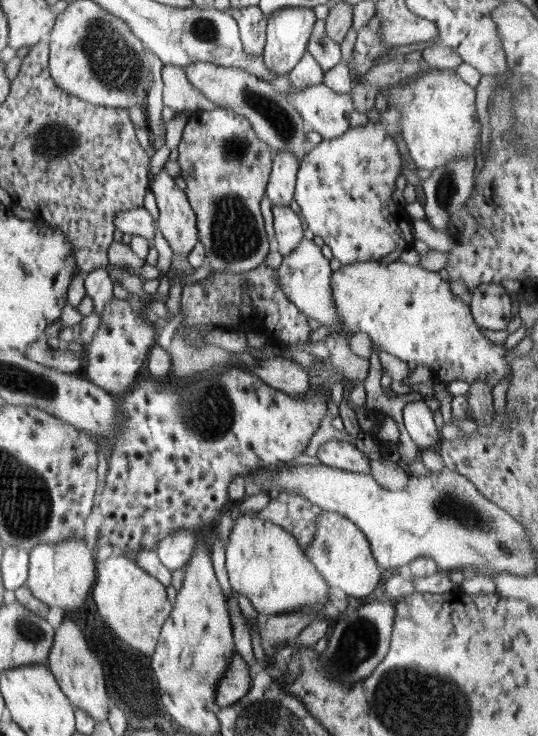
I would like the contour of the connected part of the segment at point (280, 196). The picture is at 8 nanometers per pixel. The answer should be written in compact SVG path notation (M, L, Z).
M288 150L275 153L265 194L273 205L289 206L294 201L298 167L300 162Z

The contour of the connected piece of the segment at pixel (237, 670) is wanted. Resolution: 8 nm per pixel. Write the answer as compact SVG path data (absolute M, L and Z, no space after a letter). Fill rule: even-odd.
M238 651L232 654L232 662L228 670L218 681L215 696L217 708L238 702L250 691L253 680L250 677L249 665L242 659Z

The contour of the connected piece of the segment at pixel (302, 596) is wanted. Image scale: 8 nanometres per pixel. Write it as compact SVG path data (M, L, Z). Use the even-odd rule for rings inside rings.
M253 510L246 514L240 514L237 520L234 520L232 532L230 532L229 542L226 544L226 570L229 583L232 590L240 595L246 596L254 610L261 616L288 614L302 610L302 607L308 606L308 610L314 610L318 614L318 619L328 619L325 615L324 604L329 601L327 582L324 577L316 570L314 563L310 561L297 541L284 530L281 526L274 524L264 518L258 518Z

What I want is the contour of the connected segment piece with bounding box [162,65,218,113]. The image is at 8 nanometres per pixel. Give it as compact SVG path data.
M172 65L162 66L163 93L165 106L170 106L176 113L183 110L210 111L216 109L216 103L204 97L198 87L194 87L187 79L182 67Z

